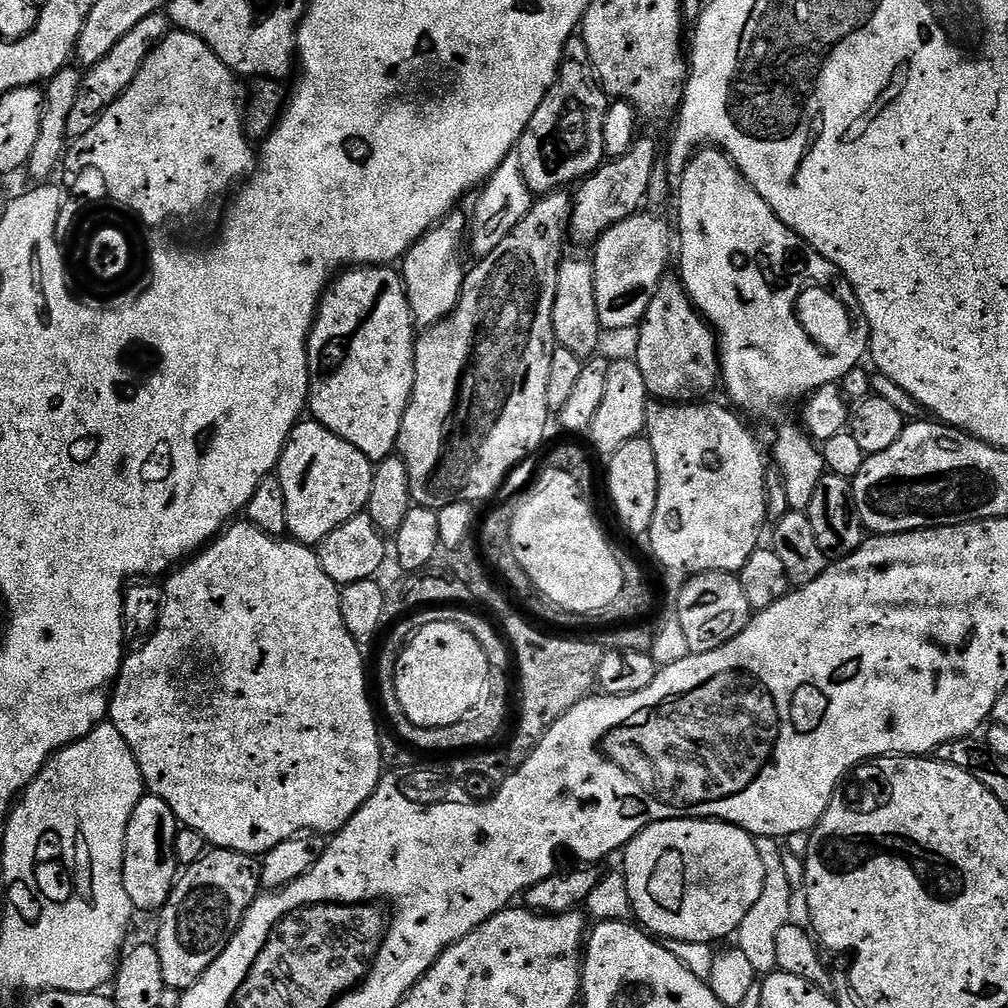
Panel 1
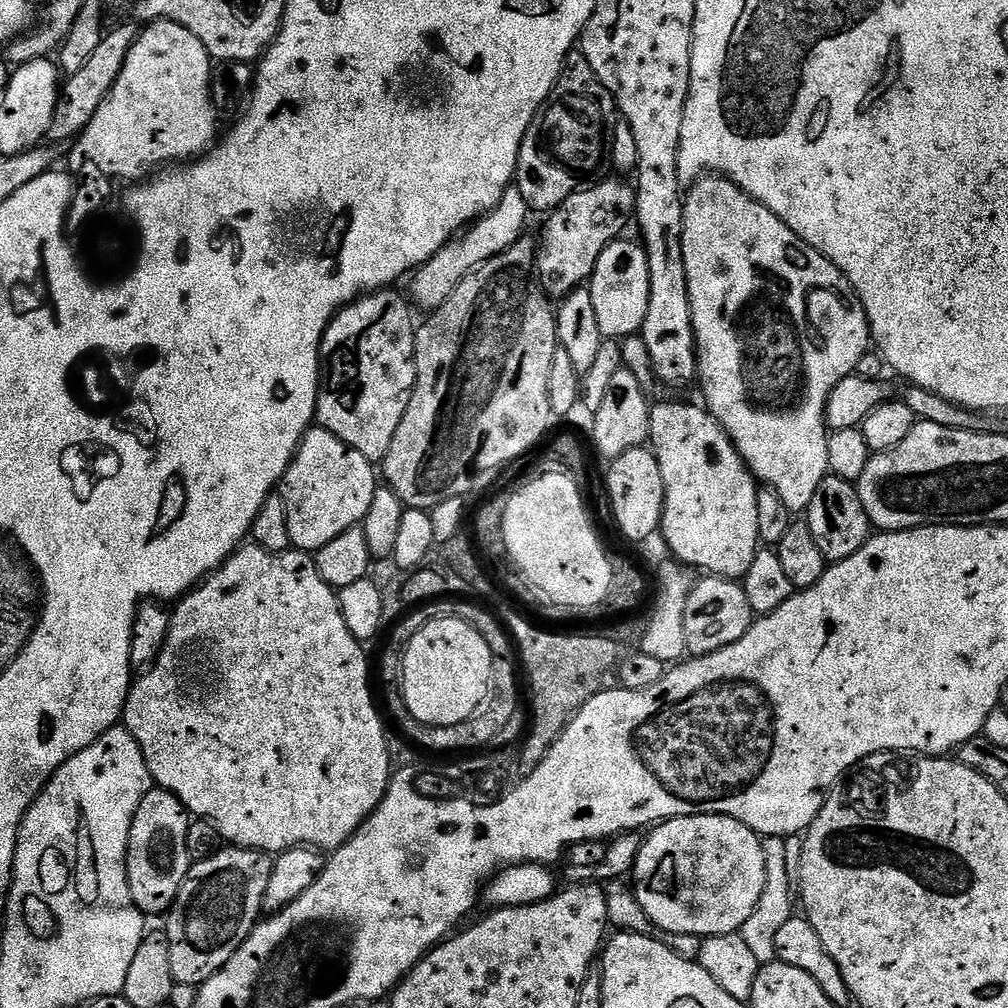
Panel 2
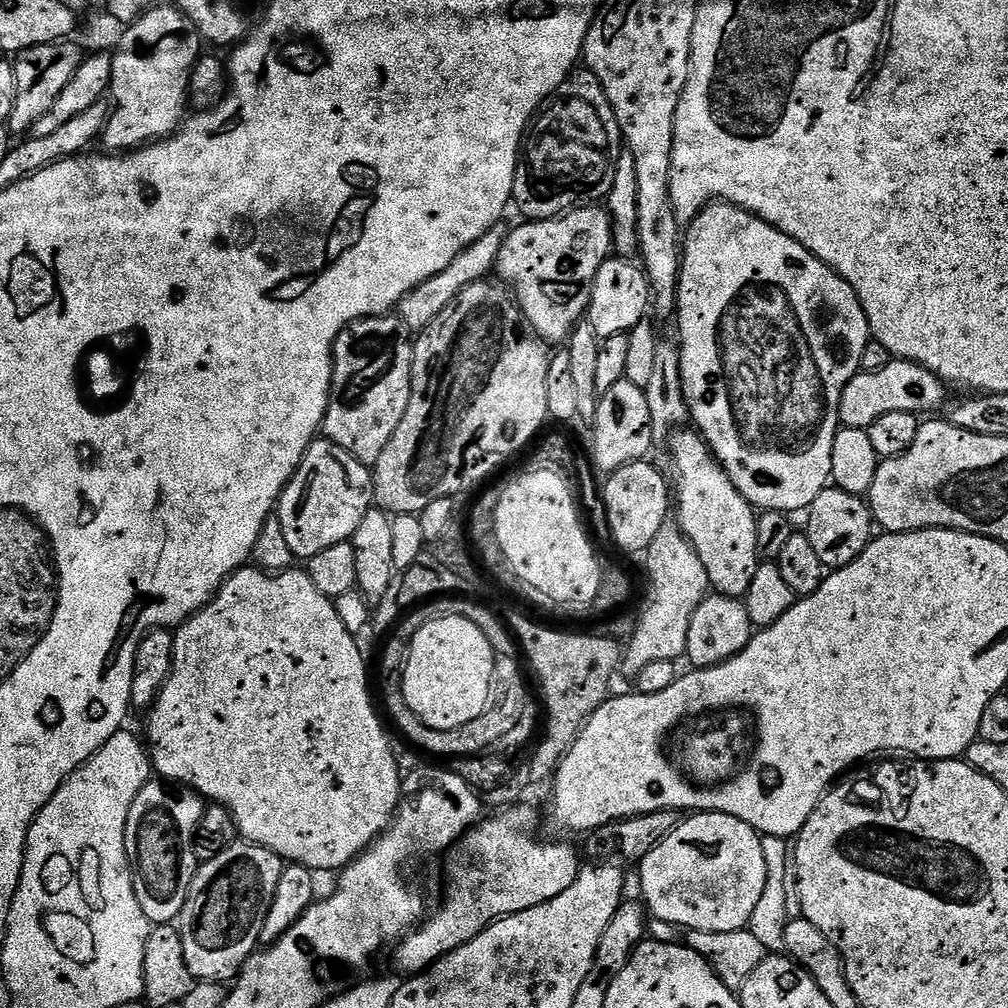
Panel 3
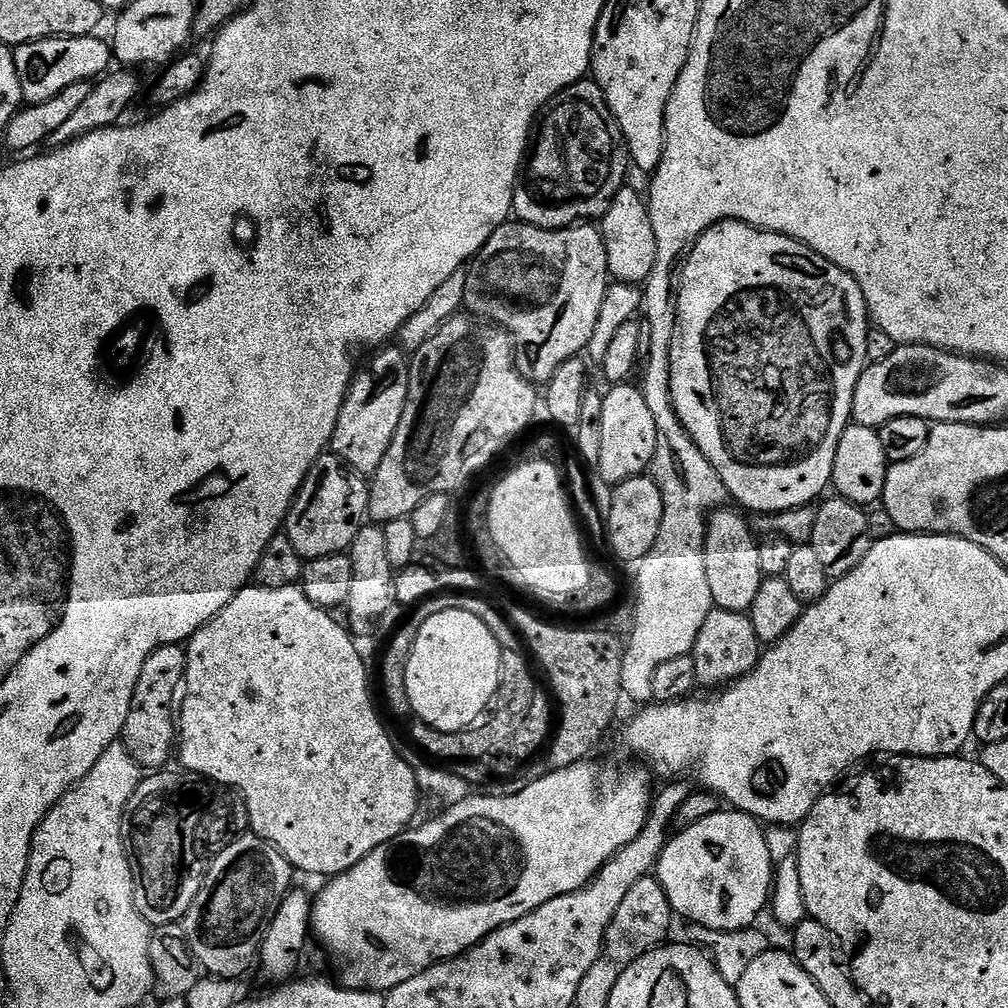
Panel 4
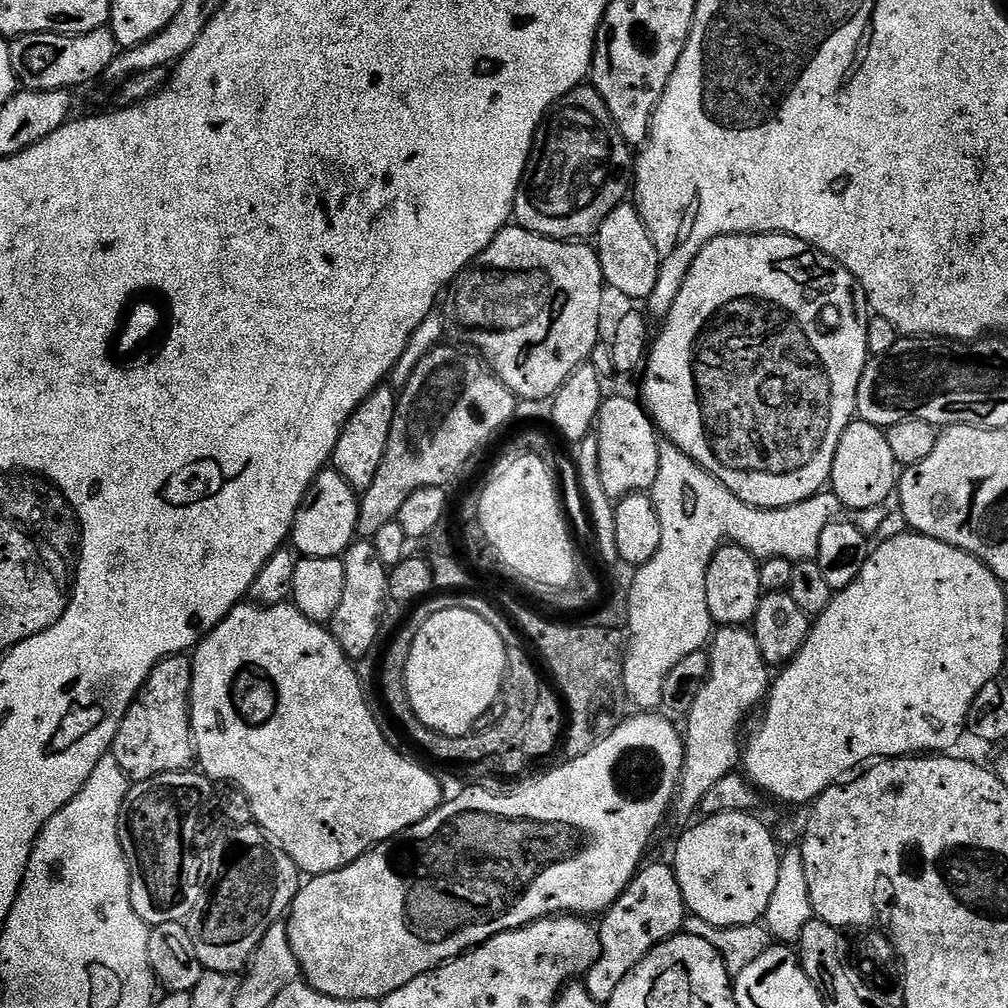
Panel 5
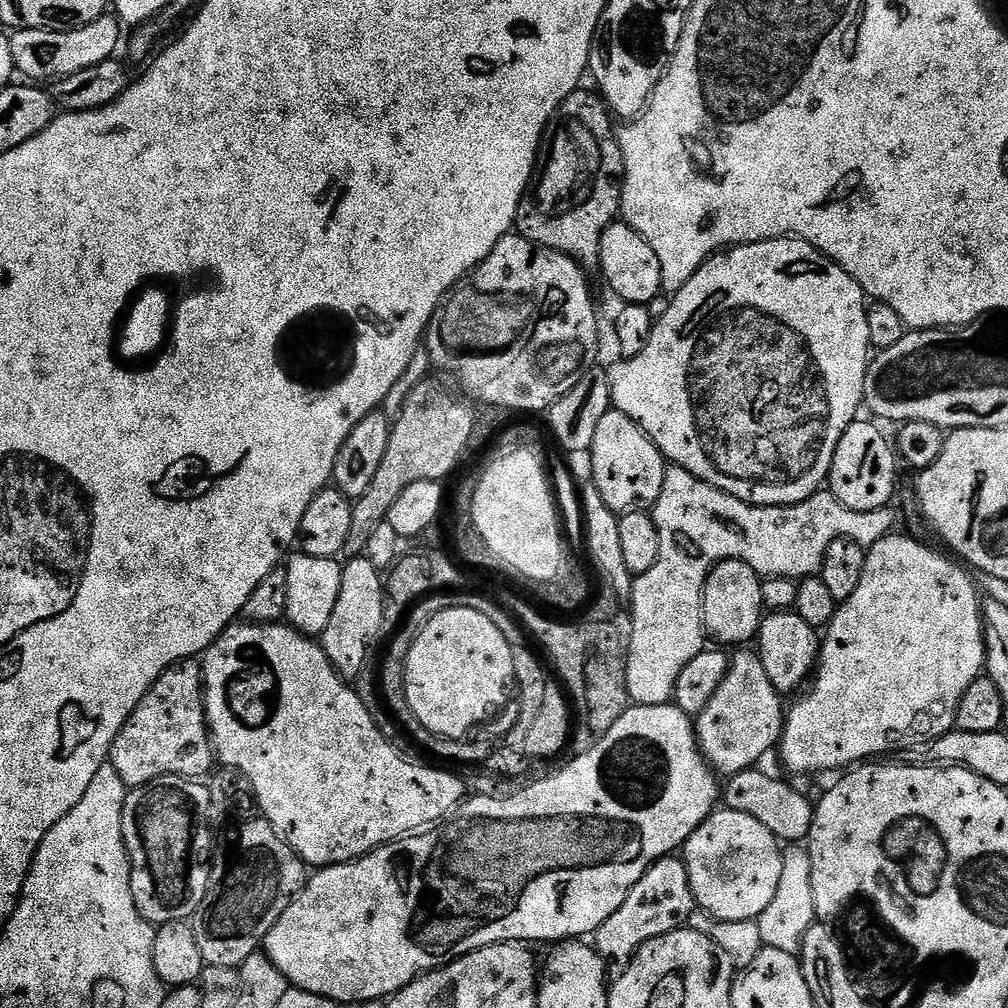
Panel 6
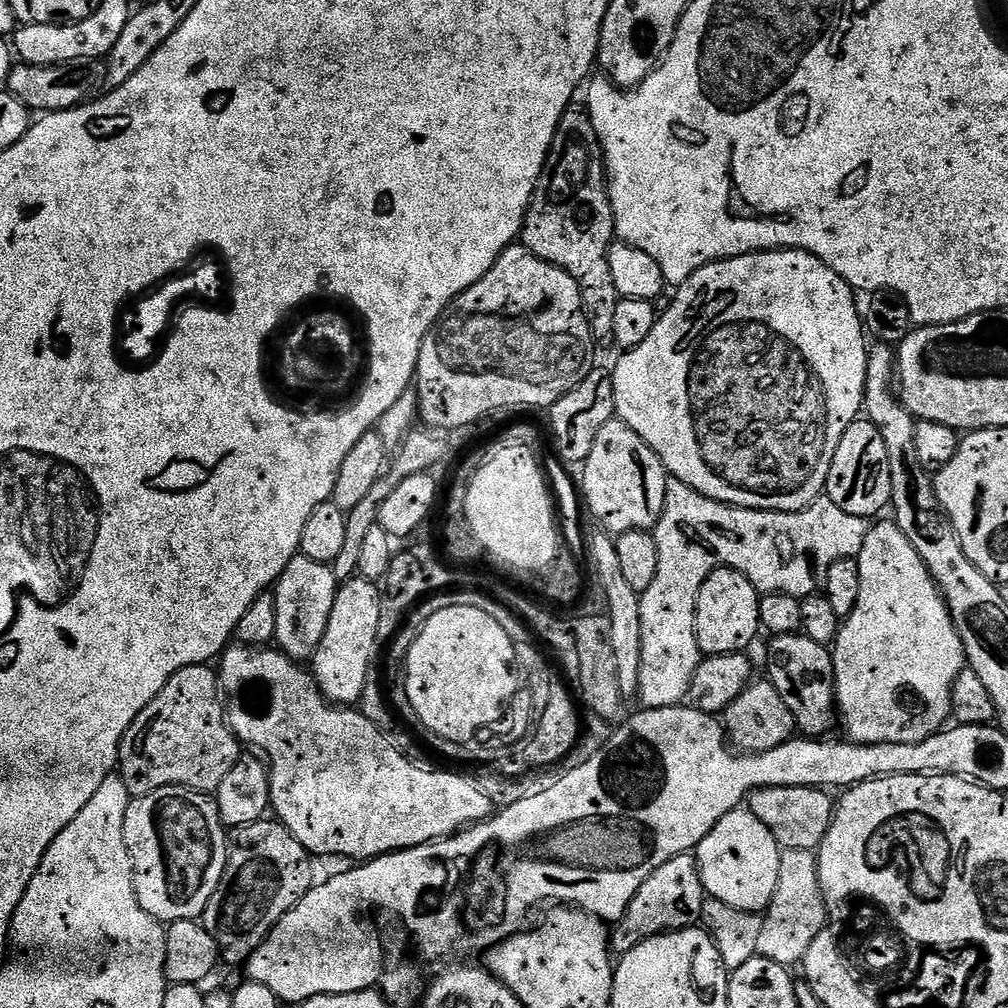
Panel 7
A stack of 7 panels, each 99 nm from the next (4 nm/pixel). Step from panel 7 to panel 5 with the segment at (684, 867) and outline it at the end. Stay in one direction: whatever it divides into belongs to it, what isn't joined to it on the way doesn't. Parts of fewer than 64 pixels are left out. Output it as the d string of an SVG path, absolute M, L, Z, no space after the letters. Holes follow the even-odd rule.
M645 863L623 894L603 913L601 920L604 921L599 921L600 957L582 980L590 998L602 1006L607 1005L622 978L642 962L649 950L683 929L685 915L682 886L678 886L675 867L671 863Z

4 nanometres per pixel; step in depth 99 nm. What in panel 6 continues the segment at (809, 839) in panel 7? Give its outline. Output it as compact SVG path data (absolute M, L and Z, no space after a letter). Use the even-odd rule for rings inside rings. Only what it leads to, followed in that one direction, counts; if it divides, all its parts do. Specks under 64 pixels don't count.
M749 770L727 777L722 788L723 807L750 814L750 818L758 818L758 822L762 822L762 826L766 826L766 830L774 833L781 842L807 841L808 831L812 828L813 801L810 802L802 793L795 792L786 781L760 771Z

